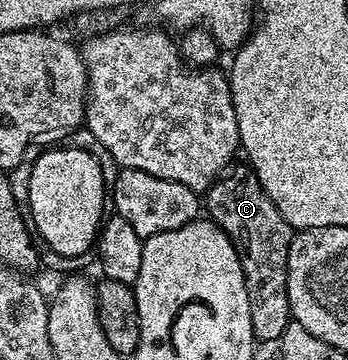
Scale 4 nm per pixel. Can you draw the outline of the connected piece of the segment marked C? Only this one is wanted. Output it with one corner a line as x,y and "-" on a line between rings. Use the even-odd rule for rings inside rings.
240,164
217,177
206,191
206,213
208,209
207,216
232,240
242,263
246,291
253,301
252,330
257,342
276,343
292,321
288,298
288,252
294,230
290,223
286,223
286,219
282,219
282,211
274,207
270,195
262,191
262,183
258,183
258,175
254,170
247,164

